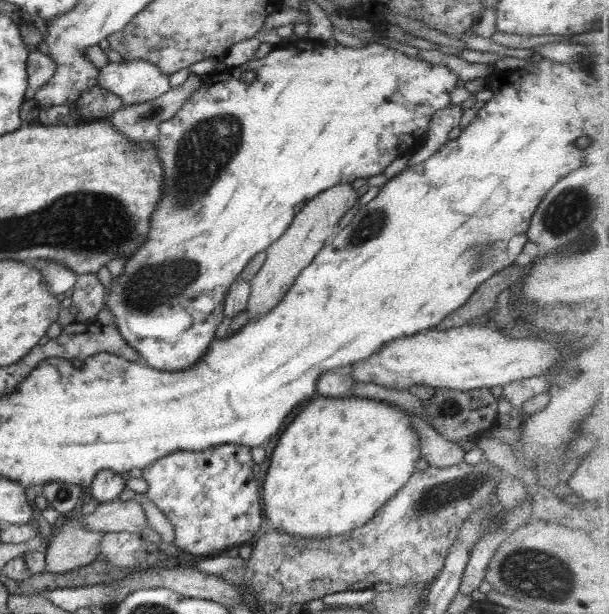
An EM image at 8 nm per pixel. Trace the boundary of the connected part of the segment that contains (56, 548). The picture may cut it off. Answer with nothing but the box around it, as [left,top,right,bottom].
[44,510,102,575]

